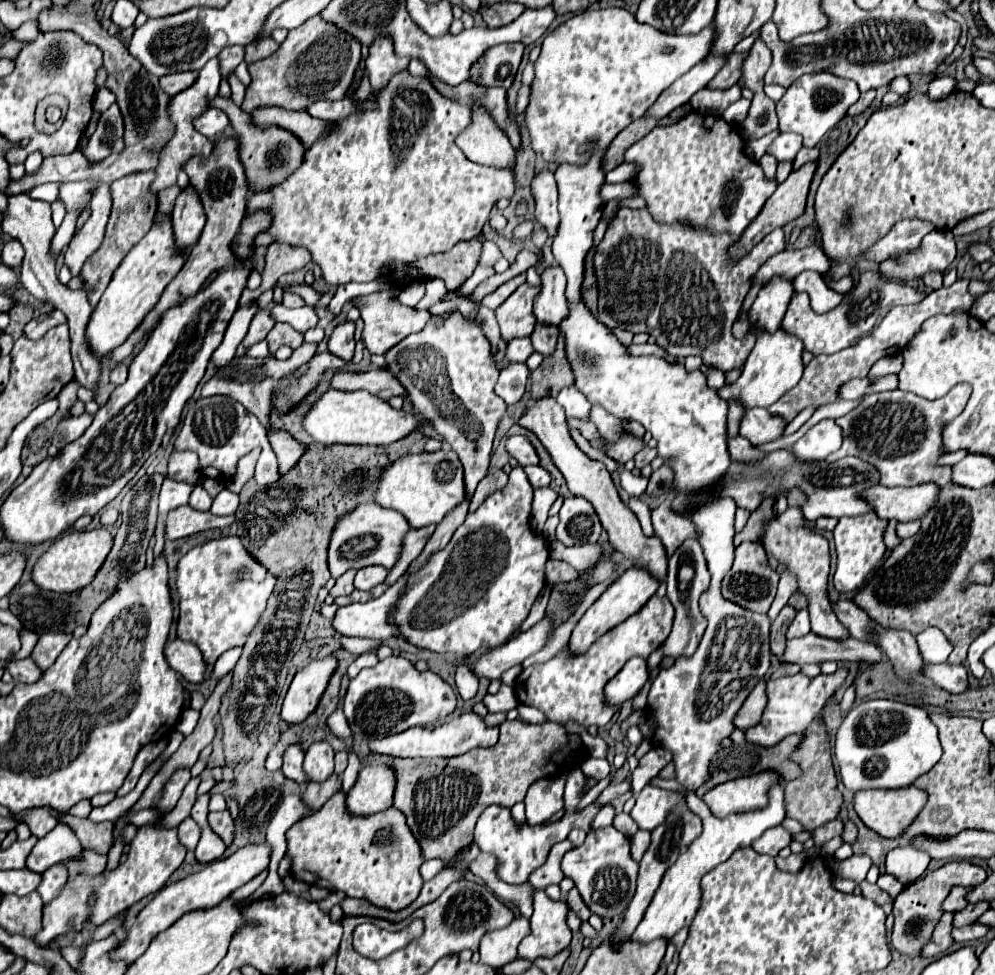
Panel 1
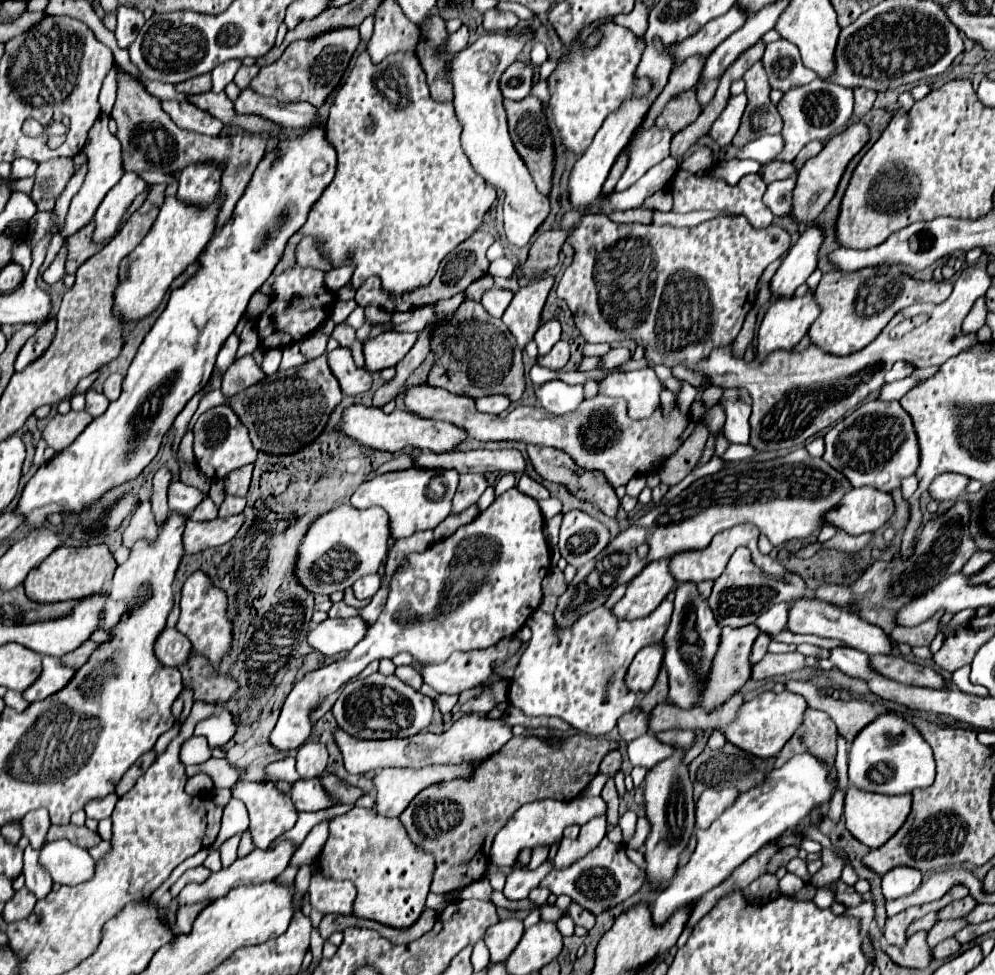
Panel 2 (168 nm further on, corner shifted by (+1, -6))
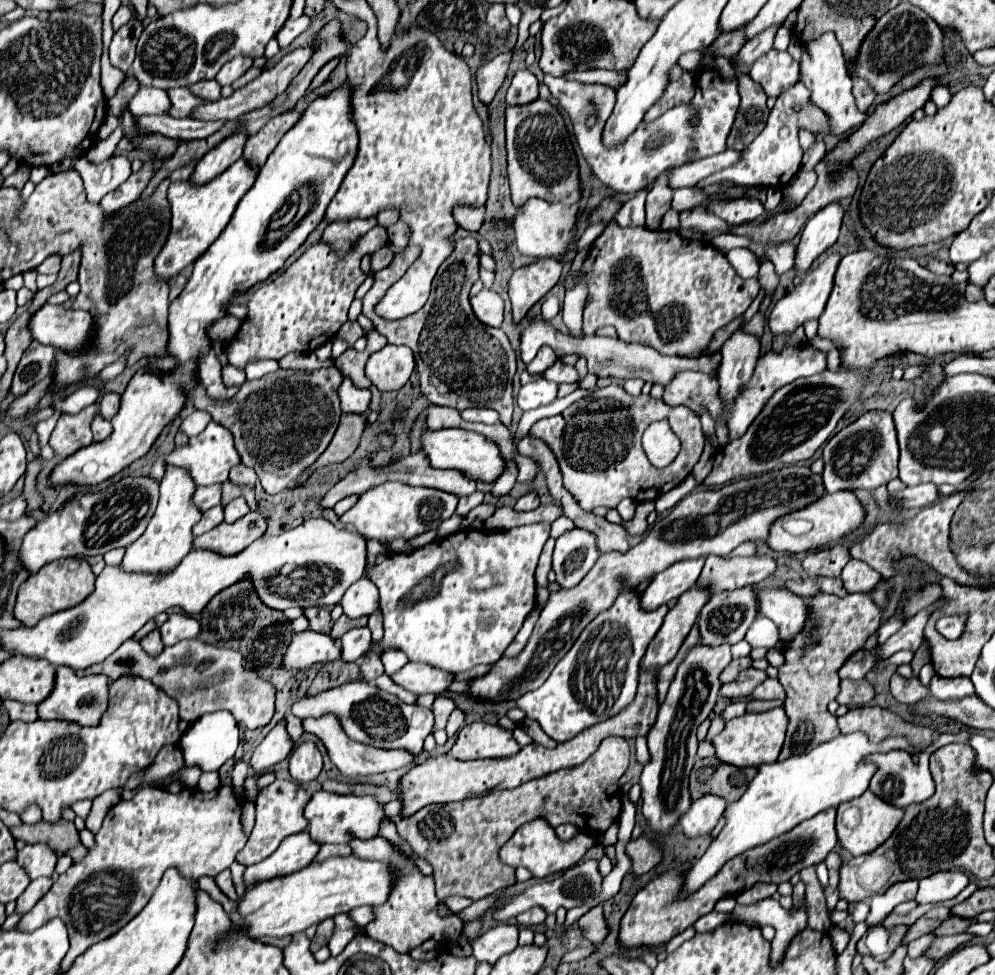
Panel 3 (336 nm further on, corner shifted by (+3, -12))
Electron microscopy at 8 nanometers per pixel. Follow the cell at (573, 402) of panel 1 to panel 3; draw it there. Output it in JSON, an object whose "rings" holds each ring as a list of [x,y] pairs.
{"rings":[[[545,378],[525,384],[517,394],[517,404],[521,410],[533,410],[539,406],[547,406],[555,400],[557,400],[557,384]]]}

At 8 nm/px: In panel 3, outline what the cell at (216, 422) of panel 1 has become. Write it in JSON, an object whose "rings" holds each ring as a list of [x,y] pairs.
{"rings":[[[209,422],[209,426],[195,438],[189,438],[187,446],[183,448],[175,448],[169,456],[167,456],[169,464],[173,466],[181,466],[181,468],[191,468],[191,478],[197,486],[209,486],[209,484],[221,484],[229,478],[229,470],[233,466],[239,466],[241,464],[241,456],[237,454],[235,450],[235,444],[233,444],[233,434],[223,428],[221,424],[217,422]]]}

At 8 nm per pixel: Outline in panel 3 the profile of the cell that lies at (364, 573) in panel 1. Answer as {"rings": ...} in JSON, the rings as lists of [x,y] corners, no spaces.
{"rings":[[[363,576],[345,592],[345,596],[341,600],[343,612],[345,612],[345,604],[347,604],[349,618],[359,618],[363,614],[371,614],[379,606],[377,586],[367,576]]]}

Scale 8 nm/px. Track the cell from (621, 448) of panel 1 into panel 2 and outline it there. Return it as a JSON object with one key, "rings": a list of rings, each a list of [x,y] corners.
{"rings":[[[427,384],[407,388],[405,406],[409,412],[421,418],[451,422],[467,430],[467,434],[475,440],[517,440],[525,444],[559,448],[567,452],[585,472],[601,472],[611,488],[625,486],[633,476],[647,476],[659,470],[663,462],[679,450],[683,444],[681,434],[691,422],[691,416],[679,410],[677,400],[669,414],[663,414],[663,408],[659,406],[649,418],[633,420],[627,416],[627,402],[623,398],[609,398],[601,392],[595,398],[585,398],[577,410],[563,416],[555,416],[541,406],[519,406],[505,418],[483,414],[475,410],[473,398],[457,396],[443,388],[431,388]]]}

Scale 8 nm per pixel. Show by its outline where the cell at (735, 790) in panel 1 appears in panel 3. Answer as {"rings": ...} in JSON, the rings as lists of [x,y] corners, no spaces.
{"rings":[[[701,796],[695,800],[681,818],[681,828],[685,836],[703,836],[711,834],[713,828],[717,826],[727,802],[721,800],[721,796]]]}

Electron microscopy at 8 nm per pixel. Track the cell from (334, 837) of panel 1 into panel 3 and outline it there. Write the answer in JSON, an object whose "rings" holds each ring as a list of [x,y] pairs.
{"rings":[[[373,836],[373,840],[349,840],[349,846],[355,856],[365,860],[381,860],[393,868],[393,874],[399,876],[397,884],[393,884],[393,892],[389,894],[389,900],[377,908],[373,908],[373,920],[365,926],[367,936],[391,946],[397,952],[411,952],[413,948],[421,946],[425,940],[435,938],[437,942],[455,940],[461,934],[463,922],[457,916],[441,918],[437,916],[437,896],[435,896],[435,880],[433,876],[425,876],[413,858],[403,854],[395,844],[385,840],[383,836]]]}

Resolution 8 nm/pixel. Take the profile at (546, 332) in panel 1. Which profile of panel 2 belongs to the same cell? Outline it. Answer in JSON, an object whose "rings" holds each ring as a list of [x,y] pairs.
{"rings":[[[561,340],[555,344],[555,348],[547,356],[539,356],[537,364],[551,370],[561,370],[567,364],[567,360],[569,360],[569,344]]]}

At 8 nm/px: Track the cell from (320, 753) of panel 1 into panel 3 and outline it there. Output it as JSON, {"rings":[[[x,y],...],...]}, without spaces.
{"rings":[[[313,742],[299,744],[289,756],[289,772],[291,772],[293,780],[299,784],[313,782],[319,776],[321,768],[323,768],[321,752],[317,750],[317,746]]]}

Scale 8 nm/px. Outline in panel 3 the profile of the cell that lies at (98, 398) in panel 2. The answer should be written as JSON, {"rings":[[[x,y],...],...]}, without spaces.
{"rings":[[[97,414],[97,416],[93,418],[93,422],[91,422],[91,430],[93,430],[93,440],[99,442],[99,440],[107,438],[113,428],[111,428],[111,422],[109,422],[109,420],[105,420],[101,414]]]}

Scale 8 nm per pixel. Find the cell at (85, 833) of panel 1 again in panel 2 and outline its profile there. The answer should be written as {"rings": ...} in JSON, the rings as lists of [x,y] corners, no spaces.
{"rings":[[[65,824],[65,826],[51,826],[47,832],[45,842],[53,842],[53,840],[61,840],[67,838],[69,842],[81,846],[81,848],[93,848],[101,842],[97,832],[91,832],[85,826],[75,826],[75,824]]]}

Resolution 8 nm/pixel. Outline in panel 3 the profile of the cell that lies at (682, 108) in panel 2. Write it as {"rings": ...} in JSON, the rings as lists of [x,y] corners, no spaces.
{"rings":[[[683,74],[679,82],[669,82],[661,100],[647,110],[645,122],[653,122],[657,116],[663,116],[665,110],[675,108],[677,104],[689,104],[689,100],[693,100],[693,92],[695,92],[695,80],[691,74]]]}

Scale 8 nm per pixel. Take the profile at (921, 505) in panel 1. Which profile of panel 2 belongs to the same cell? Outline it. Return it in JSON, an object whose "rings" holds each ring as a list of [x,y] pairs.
{"rings":[[[871,486],[849,490],[827,514],[825,524],[851,536],[881,528],[893,514],[893,500]]]}

